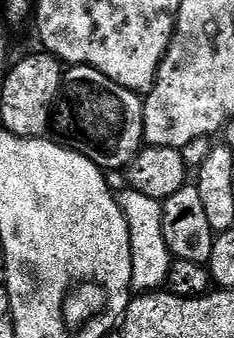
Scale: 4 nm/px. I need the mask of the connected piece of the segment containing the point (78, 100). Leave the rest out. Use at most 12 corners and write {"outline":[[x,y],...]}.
{"outline":[[68,67],[53,132],[98,168],[144,147],[140,93]]}

